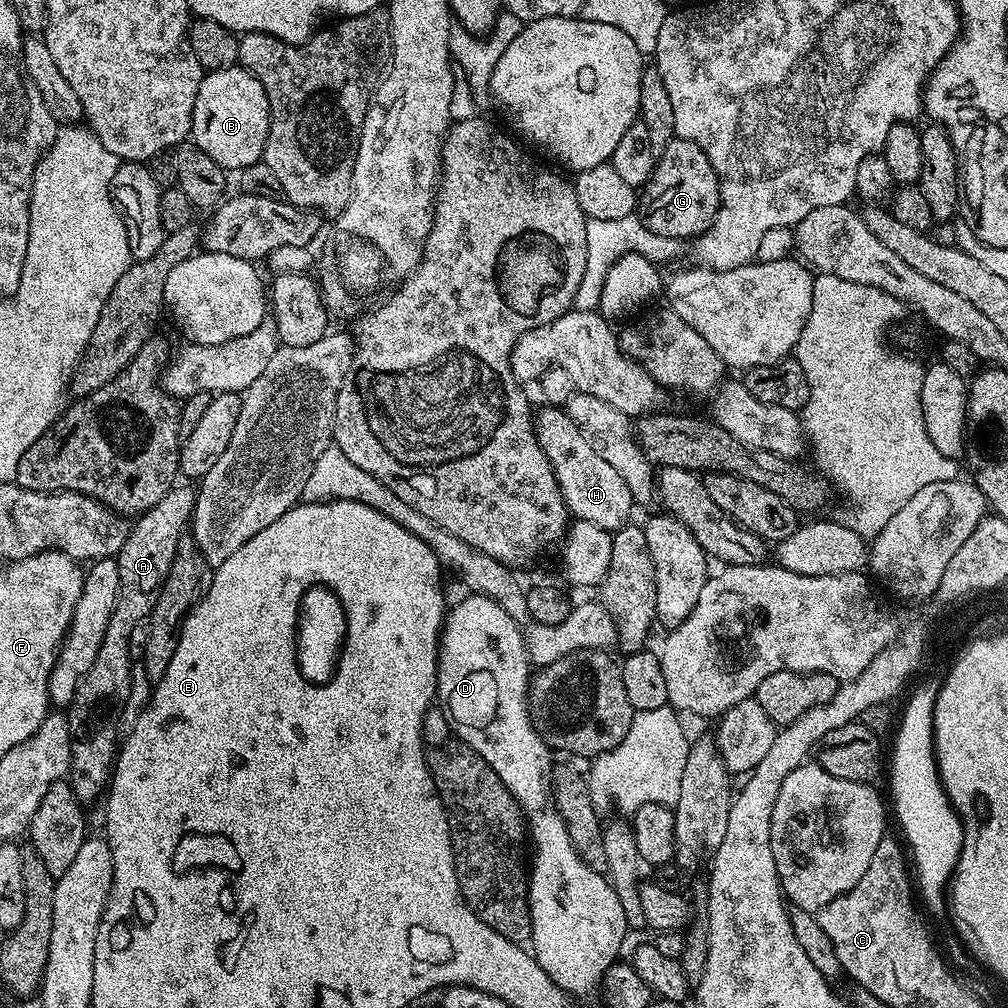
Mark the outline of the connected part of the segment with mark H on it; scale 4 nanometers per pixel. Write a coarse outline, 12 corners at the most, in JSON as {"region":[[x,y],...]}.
{"region":[[563,407],[534,416],[569,513],[610,533],[630,486]]}

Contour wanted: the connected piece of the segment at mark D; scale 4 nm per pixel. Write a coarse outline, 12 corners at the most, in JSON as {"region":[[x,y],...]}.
{"region":[[496,600],[447,609],[436,695],[532,823],[530,951],[569,997],[630,929],[576,852]]}

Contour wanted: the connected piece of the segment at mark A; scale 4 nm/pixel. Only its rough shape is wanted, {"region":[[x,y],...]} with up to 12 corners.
{"region":[[177,483],[135,517],[114,557],[106,638],[66,712],[81,805],[112,779],[147,621],[192,523]]}

